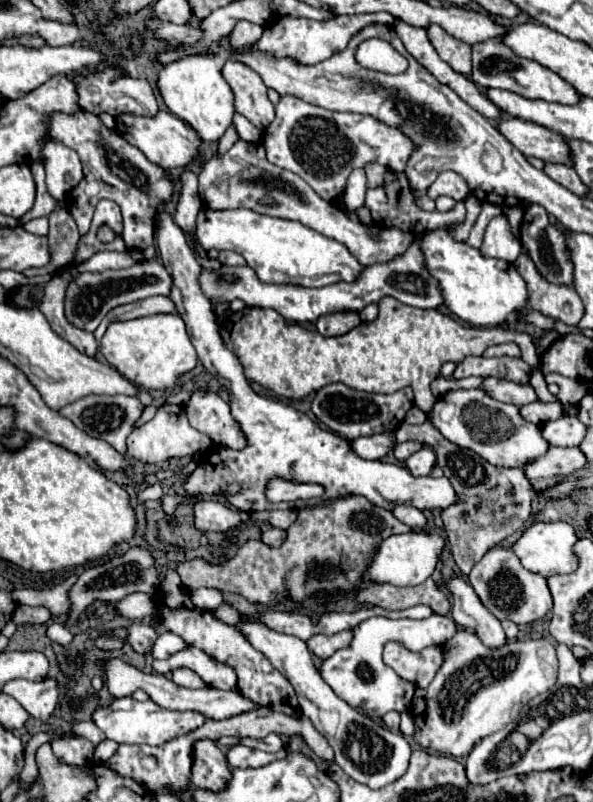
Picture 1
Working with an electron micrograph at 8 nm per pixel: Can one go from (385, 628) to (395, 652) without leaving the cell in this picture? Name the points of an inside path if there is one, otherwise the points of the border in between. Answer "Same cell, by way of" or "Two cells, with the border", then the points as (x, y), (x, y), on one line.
Two cells, with the border (415, 690), (411, 683), (402, 679), (394, 669), (385, 664), (383, 660), (385, 644), (390, 641), (399, 641), (415, 652), (430, 645), (444, 644)

